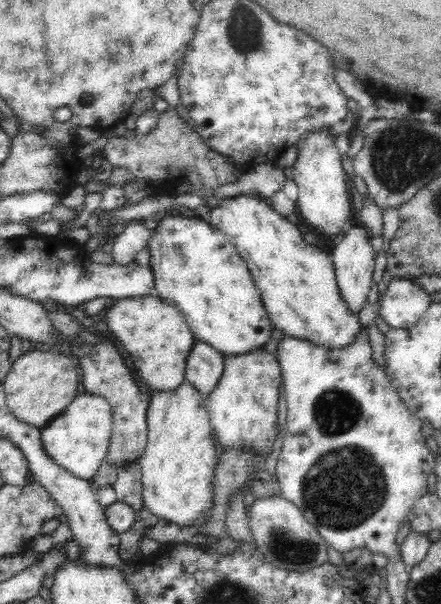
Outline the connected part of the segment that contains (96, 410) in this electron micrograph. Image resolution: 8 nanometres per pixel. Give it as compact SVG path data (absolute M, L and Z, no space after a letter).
M81 390L57 419L42 429L44 452L60 468L83 480L93 475L105 462L113 433L113 416L109 404L100 396Z

